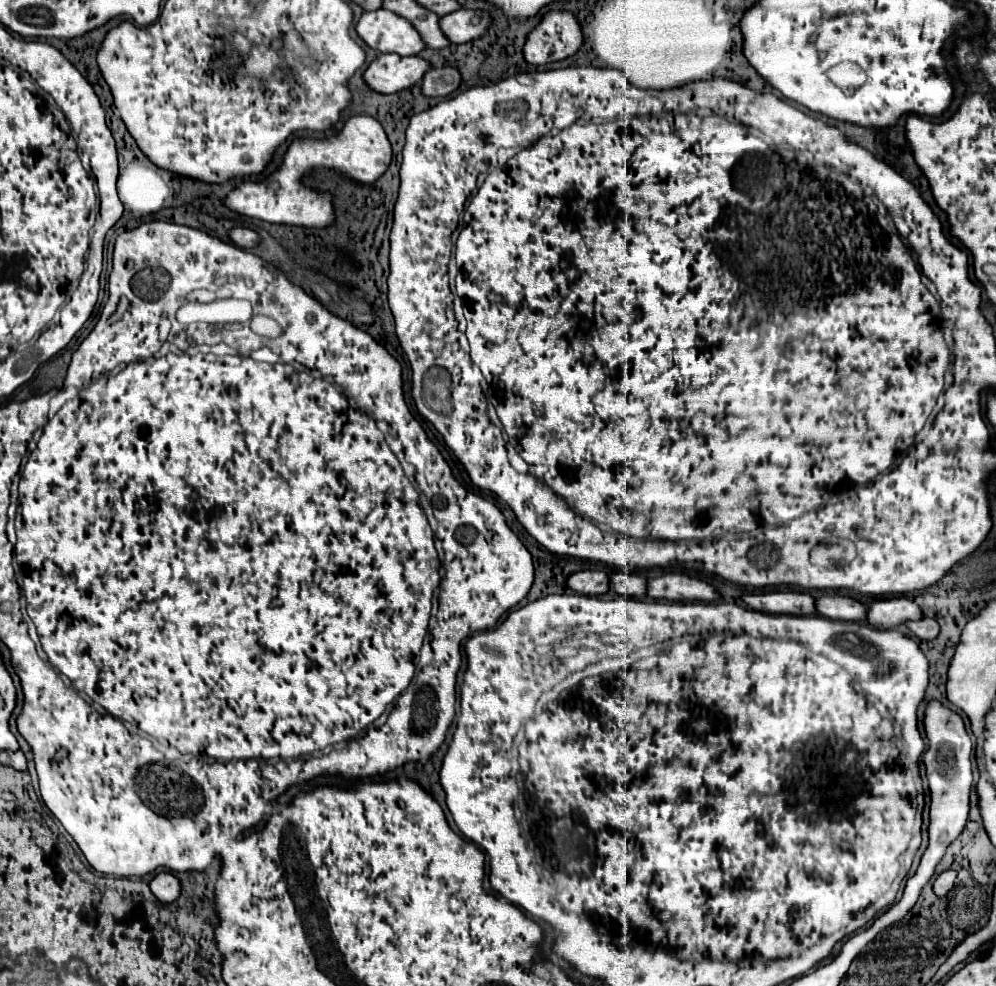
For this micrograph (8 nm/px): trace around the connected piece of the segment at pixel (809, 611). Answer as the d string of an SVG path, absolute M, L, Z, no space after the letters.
M770 591L770 593L746 593L742 595L748 607L764 613L790 613L790 615L814 615L814 597L802 591Z

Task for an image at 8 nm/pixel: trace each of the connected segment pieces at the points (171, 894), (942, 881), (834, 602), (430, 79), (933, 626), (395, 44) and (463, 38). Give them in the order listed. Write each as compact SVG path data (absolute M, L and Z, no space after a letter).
M158 873L150 881L150 889L162 903L174 903L180 897L180 881L172 873Z
M954 869L942 871L942 873L936 877L936 881L934 881L934 893L936 893L938 897L946 897L948 891L952 889L952 885L954 885L956 875L958 875L958 873L956 873Z
M822 595L816 599L818 613L838 621L866 621L866 605L848 595Z
M454 67L430 69L422 79L422 91L428 97L446 97L458 89L462 77Z
M924 617L924 619L920 619L920 621L908 621L906 625L908 625L908 629L910 629L916 637L920 637L920 639L924 639L924 641L932 641L932 639L936 639L938 633L940 633L940 625L938 625L934 619L930 619L930 617Z
M388 9L368 11L360 17L356 31L358 35L380 53L398 53L398 55L418 55L426 49L418 31L408 25L404 17L390 13Z
M458 9L440 19L440 27L452 43L468 43L482 37L492 23L492 17L480 9Z

